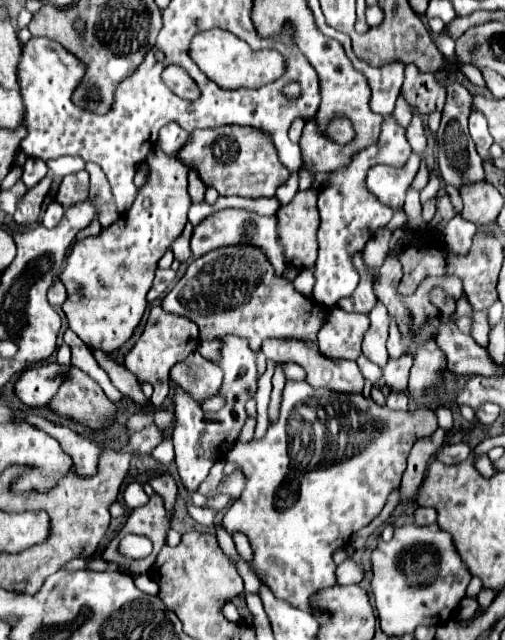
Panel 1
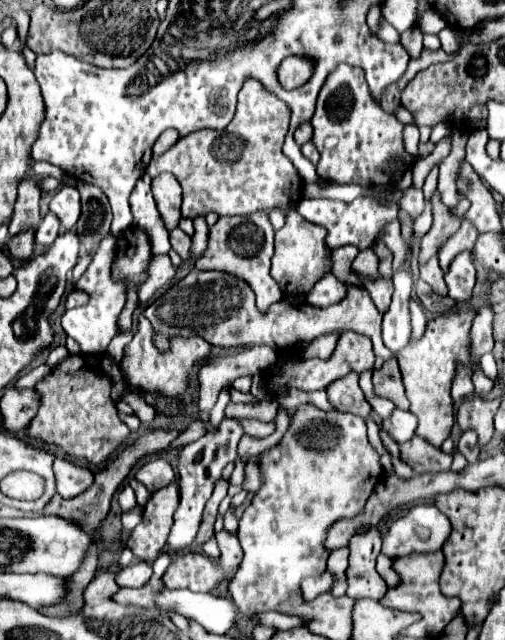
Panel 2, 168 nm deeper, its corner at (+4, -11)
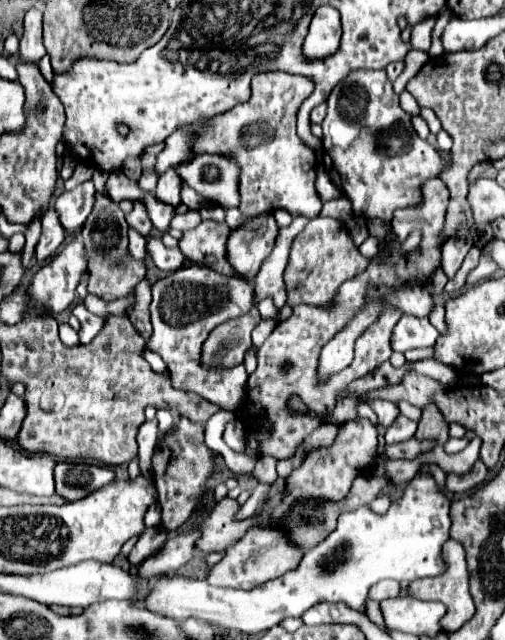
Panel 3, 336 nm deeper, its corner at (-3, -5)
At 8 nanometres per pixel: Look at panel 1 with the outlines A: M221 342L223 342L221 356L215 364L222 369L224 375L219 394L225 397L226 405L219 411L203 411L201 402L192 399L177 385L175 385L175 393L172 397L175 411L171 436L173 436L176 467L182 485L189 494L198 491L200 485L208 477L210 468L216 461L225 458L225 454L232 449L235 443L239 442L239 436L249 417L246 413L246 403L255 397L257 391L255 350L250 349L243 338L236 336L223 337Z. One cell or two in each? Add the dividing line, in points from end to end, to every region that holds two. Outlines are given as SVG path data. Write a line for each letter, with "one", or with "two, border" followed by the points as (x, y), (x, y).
A: one

